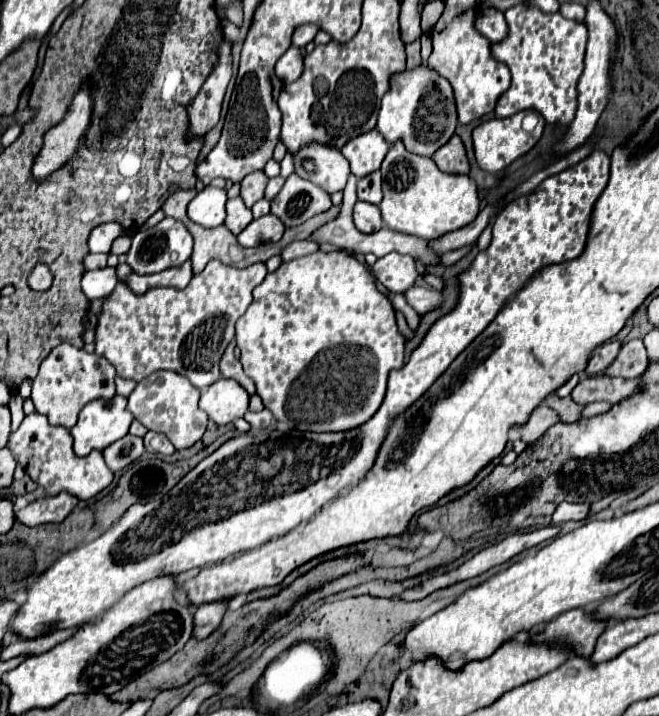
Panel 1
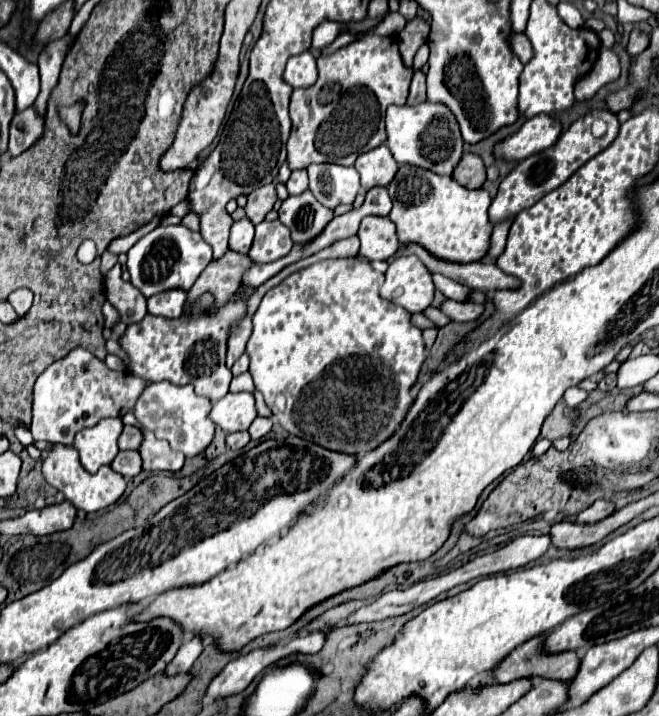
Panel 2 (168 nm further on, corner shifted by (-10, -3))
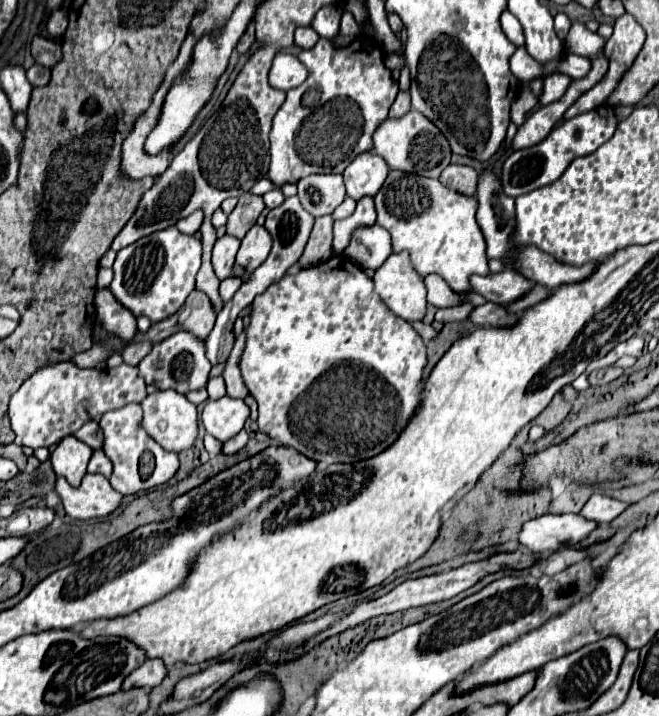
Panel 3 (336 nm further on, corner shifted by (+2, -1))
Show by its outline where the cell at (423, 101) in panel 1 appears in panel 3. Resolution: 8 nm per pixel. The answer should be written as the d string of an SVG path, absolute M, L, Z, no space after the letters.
M410 110L406 116L396 120L392 118L384 120L384 124L374 132L372 140L374 140L374 152L386 160L390 170L412 172L426 178L440 178L442 170L450 164L452 152L448 140L428 118L420 116L420 112L416 110Z

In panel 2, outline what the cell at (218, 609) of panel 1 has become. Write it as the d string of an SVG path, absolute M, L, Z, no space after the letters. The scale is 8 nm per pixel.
M194 634L190 638L186 638L174 658L174 662L168 664L166 674L182 674L188 672L192 668L192 664L198 660L198 656L204 650L204 638L200 634Z

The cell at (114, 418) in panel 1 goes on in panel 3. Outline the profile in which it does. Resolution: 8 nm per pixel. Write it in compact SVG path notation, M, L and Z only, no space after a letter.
M66 436L50 456L52 470L56 472L56 476L66 478L76 488L80 486L86 474L90 456L92 456L92 448L88 448L86 444L80 444L80 440L76 440L74 436Z

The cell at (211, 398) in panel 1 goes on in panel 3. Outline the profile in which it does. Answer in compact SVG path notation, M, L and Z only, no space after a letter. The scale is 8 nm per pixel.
M224 396L220 400L206 402L202 410L202 424L208 434L220 442L226 442L242 430L248 414L250 408L244 404L244 400Z

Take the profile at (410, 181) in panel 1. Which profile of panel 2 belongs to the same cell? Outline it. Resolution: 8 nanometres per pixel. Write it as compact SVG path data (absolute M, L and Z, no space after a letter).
M404 164L388 184L388 192L394 202L388 218L396 224L400 244L416 242L452 262L474 262L486 254L492 234L492 224L488 220L492 198L484 188L468 190L450 176Z

